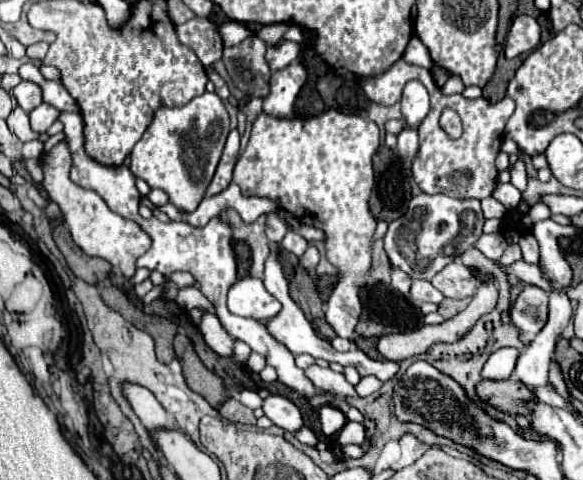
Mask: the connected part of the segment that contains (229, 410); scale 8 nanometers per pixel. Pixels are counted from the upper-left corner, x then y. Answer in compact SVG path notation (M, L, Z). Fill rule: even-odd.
M229 399L219 407L219 413L229 419L231 423L247 423L247 425L255 425L255 415L251 409L247 409L245 405L241 405L237 399Z

